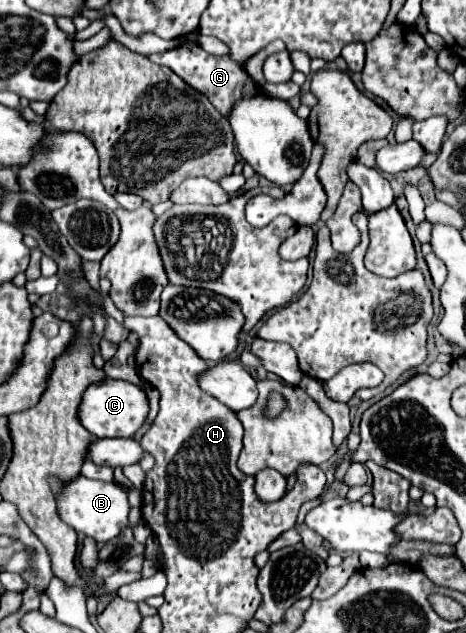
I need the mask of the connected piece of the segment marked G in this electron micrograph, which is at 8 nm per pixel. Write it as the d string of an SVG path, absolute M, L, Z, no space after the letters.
M183 41L181 45L165 51L165 53L155 53L149 55L149 59L157 65L165 65L169 67L173 73L177 73L187 85L191 85L193 89L197 89L199 93L207 95L209 101L219 109L219 113L223 113L225 117L231 115L233 107L237 101L247 99L247 97L257 97L259 91L263 91L251 77L249 73L243 69L243 65L239 65L239 61L231 59L231 55L223 55L223 57L215 57L207 51L201 49L201 45L197 41Z

